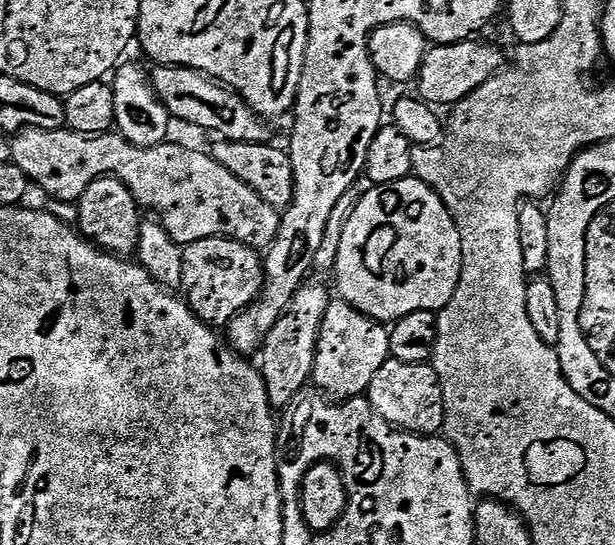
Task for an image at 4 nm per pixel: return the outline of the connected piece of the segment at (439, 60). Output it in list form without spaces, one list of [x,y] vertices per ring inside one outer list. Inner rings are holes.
[[[477,41],[452,42],[446,46],[437,44],[426,53],[421,71],[415,79],[416,93],[422,102],[434,108],[452,108],[468,94],[474,94],[483,84],[487,84],[487,80],[501,73],[507,62],[507,54],[489,42]]]

